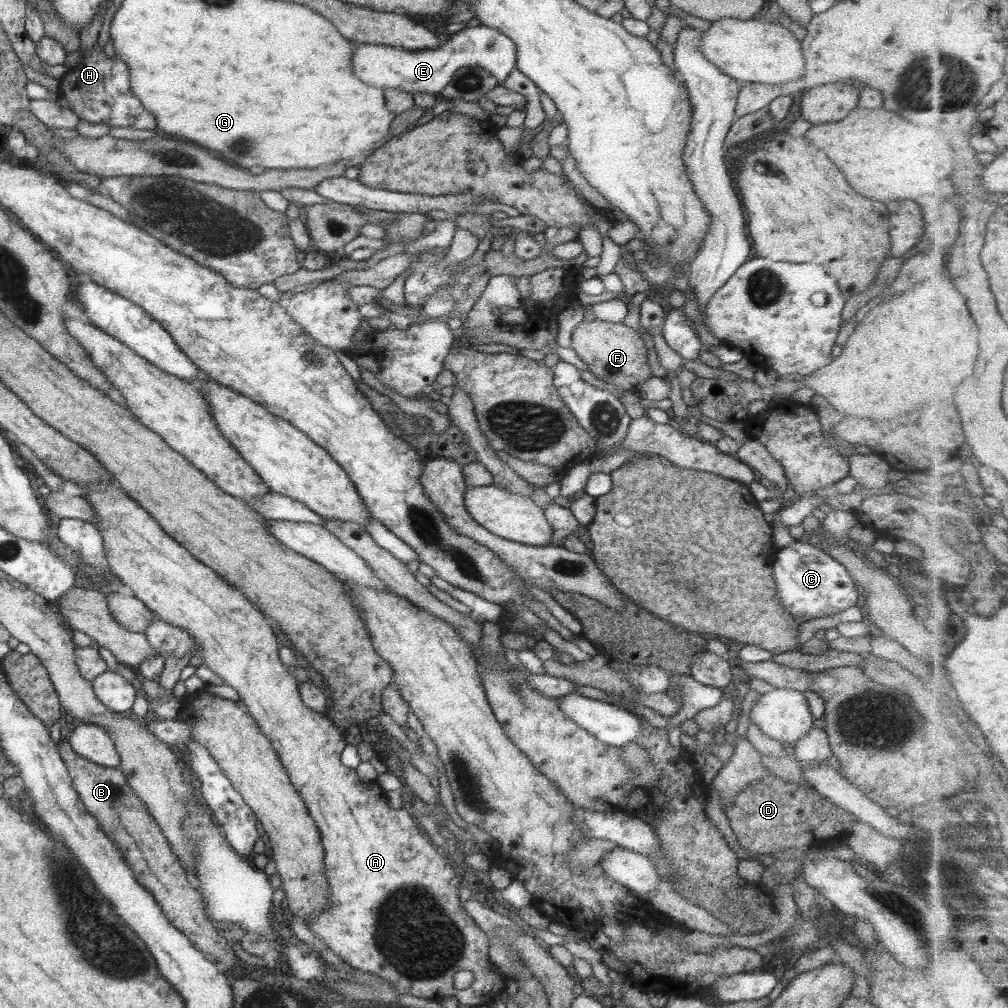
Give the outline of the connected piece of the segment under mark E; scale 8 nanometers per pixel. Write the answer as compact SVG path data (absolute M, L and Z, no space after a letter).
M479 24L475 27L463 28L453 33L445 44L433 48L419 51L407 51L401 47L390 47L382 44L353 43L353 54L351 54L351 70L353 76L367 86L375 86L379 90L385 88L398 88L409 94L429 93L437 94L453 78L453 73L461 67L479 67L484 68L495 77L498 83L507 78L507 75L516 67L515 47L506 36L503 36L498 30Z

